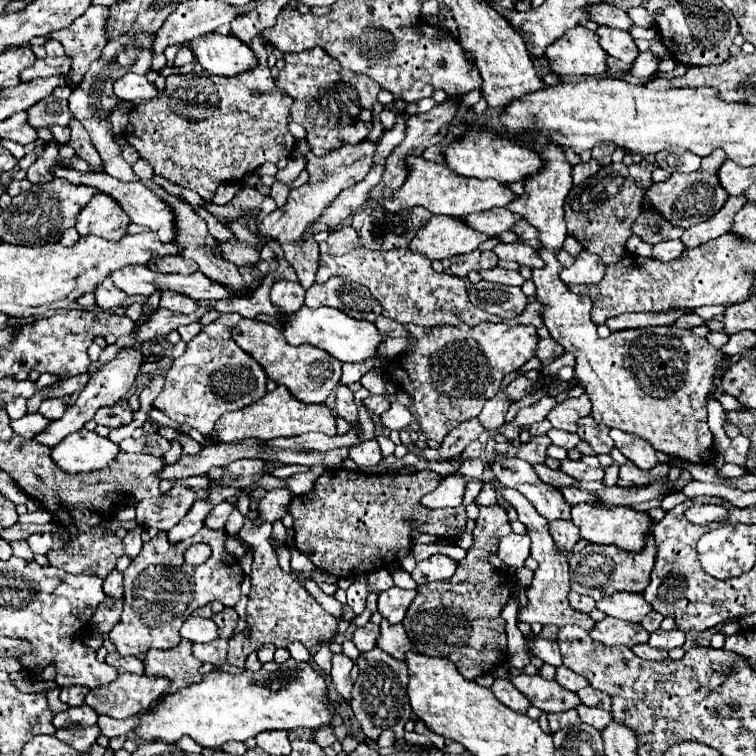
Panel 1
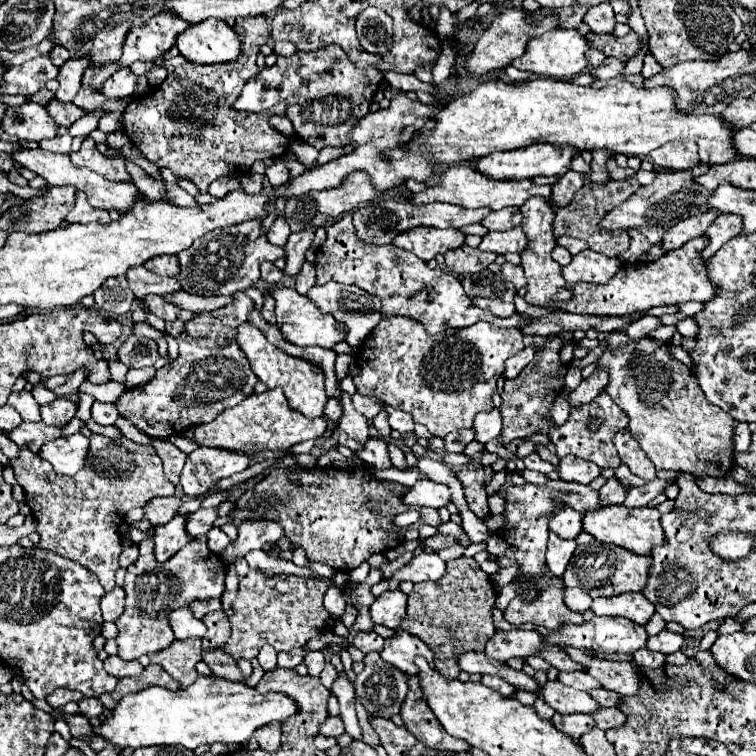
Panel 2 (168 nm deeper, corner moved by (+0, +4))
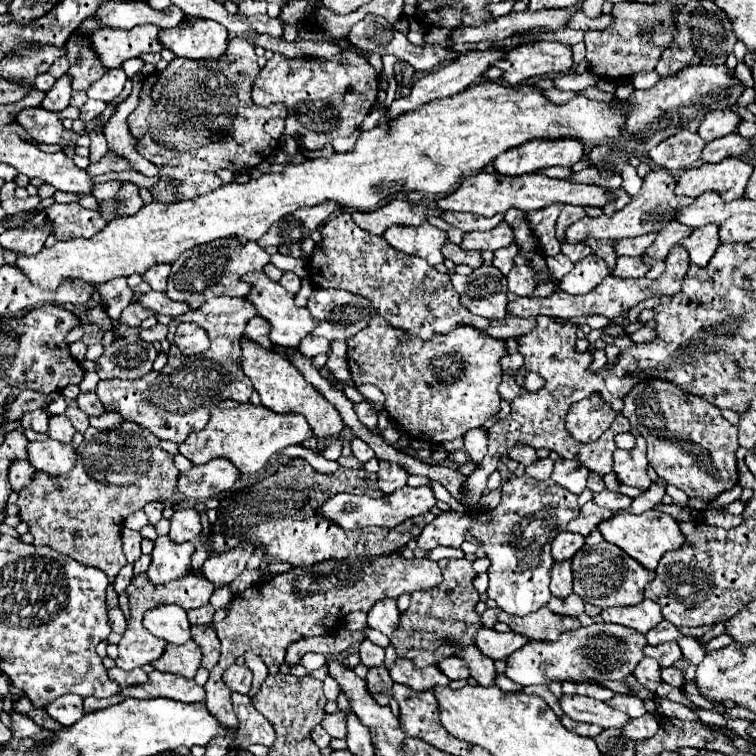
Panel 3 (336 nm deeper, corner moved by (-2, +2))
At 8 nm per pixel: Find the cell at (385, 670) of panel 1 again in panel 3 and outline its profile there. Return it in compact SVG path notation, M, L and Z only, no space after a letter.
M372 667L368 671L368 677L366 677L366 683L368 683L368 691L370 695L380 703L380 705L388 705L388 701L392 699L392 677L388 673L386 667Z

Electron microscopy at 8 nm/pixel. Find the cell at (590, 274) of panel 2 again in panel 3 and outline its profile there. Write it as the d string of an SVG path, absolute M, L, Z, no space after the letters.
M588 255L582 261L578 261L574 269L560 281L560 289L570 295L584 295L608 275L610 269L606 267L606 263L596 255Z

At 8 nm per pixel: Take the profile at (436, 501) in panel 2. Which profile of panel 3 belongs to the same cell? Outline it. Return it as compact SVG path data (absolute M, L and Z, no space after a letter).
M402 487L390 495L384 495L380 499L372 499L368 495L352 495L352 493L336 493L334 497L328 497L320 507L318 507L318 515L326 517L328 521L334 521L334 525L340 525L342 529L364 529L370 525L378 525L378 527L396 527L402 521L416 517L416 515L424 515L428 513L432 507L436 505L436 499L432 495L432 491L428 487Z

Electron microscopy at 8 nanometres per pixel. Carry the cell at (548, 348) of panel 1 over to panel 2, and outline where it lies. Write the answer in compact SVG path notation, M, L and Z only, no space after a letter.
M528 345L522 353L514 355L514 357L506 363L506 371L504 371L506 379L514 379L514 377L530 363L530 359L534 359L534 353L536 353L536 347L534 347L534 345Z

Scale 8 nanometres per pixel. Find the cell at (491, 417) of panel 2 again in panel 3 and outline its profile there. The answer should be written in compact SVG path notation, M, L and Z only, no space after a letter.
M472 429L470 433L464 435L464 447L466 447L466 453L470 457L470 461L474 463L480 463L486 455L486 445L488 445L488 439L486 439L486 431L484 429Z

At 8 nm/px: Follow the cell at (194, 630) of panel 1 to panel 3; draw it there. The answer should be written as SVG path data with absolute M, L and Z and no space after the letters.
M160 605L148 609L148 613L144 613L142 625L154 637L160 637L174 645L182 645L190 639L190 623L186 611L178 605Z

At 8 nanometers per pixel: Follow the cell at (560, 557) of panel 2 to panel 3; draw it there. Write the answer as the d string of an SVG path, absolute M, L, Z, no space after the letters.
M570 561L556 563L552 567L552 583L550 591L554 597L568 597L572 595L572 571L570 571Z

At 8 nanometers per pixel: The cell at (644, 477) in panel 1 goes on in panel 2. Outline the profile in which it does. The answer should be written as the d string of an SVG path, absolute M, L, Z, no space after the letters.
M610 477L598 493L600 493L602 505L616 505L616 503L624 503L628 487L624 487L616 477Z

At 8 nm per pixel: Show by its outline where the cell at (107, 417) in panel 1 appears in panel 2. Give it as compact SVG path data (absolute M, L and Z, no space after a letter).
M94 401L94 405L92 405L92 419L98 425L106 427L106 425L114 425L116 419L120 419L120 413L116 411L114 403L98 403L98 401Z

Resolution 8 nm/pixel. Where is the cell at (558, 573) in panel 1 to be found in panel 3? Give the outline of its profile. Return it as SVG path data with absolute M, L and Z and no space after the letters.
M542 607L526 617L516 617L500 611L498 621L506 623L514 633L526 635L530 641L556 641L564 631L580 627L576 617L556 615L548 607Z

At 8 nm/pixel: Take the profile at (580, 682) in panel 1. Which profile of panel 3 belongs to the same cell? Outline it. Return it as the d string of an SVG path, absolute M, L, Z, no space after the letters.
M580 683L578 693L592 697L592 699L598 699L598 701L608 701L614 697L614 691L602 687L602 685L596 685L596 683Z

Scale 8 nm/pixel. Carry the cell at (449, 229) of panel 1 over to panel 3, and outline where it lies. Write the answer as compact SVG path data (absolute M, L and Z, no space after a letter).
M394 225L382 233L388 245L392 245L396 251L416 255L428 261L428 265L442 263L442 245L448 243L446 233L432 225Z

